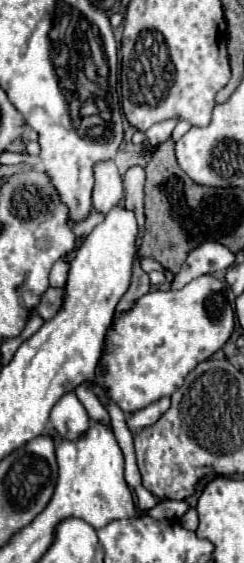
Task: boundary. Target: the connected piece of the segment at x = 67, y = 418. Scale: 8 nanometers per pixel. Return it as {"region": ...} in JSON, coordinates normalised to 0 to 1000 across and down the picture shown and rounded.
{"region":[[[307,698],[258,702],[209,730],[209,755],[250,783],[316,783],[365,758],[365,737]]]}

